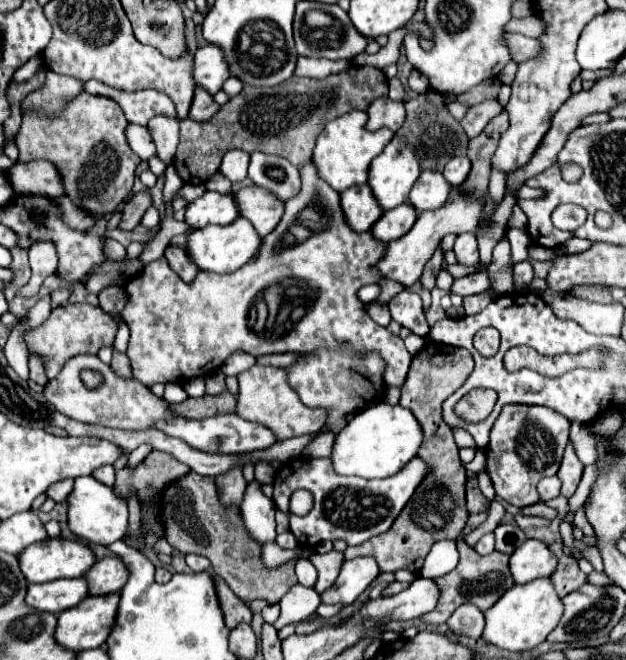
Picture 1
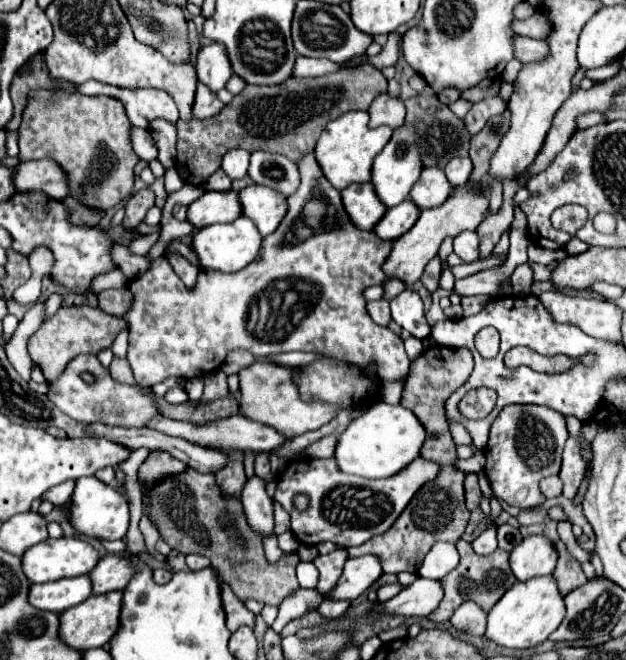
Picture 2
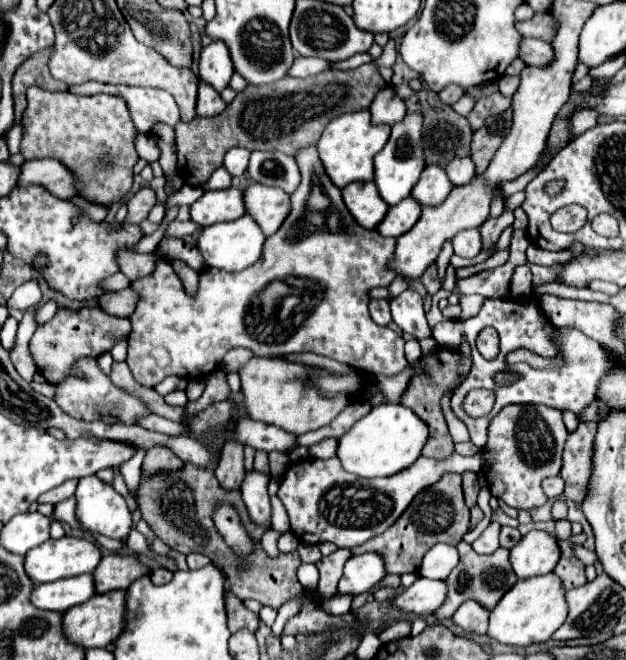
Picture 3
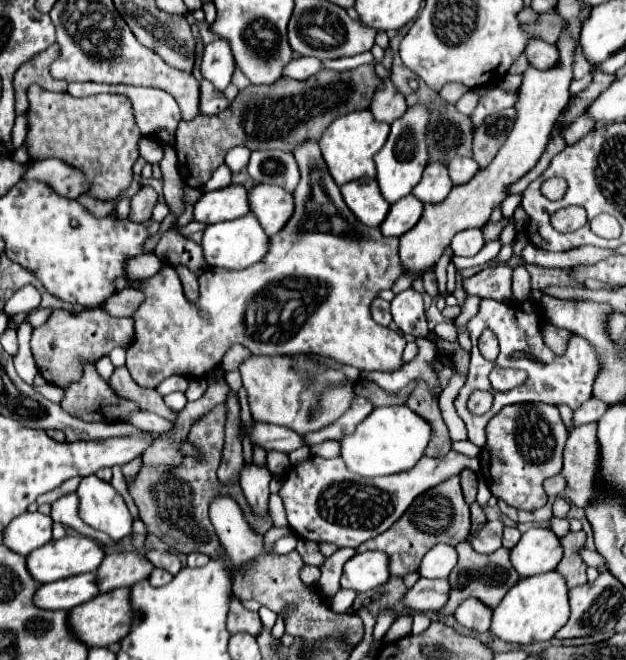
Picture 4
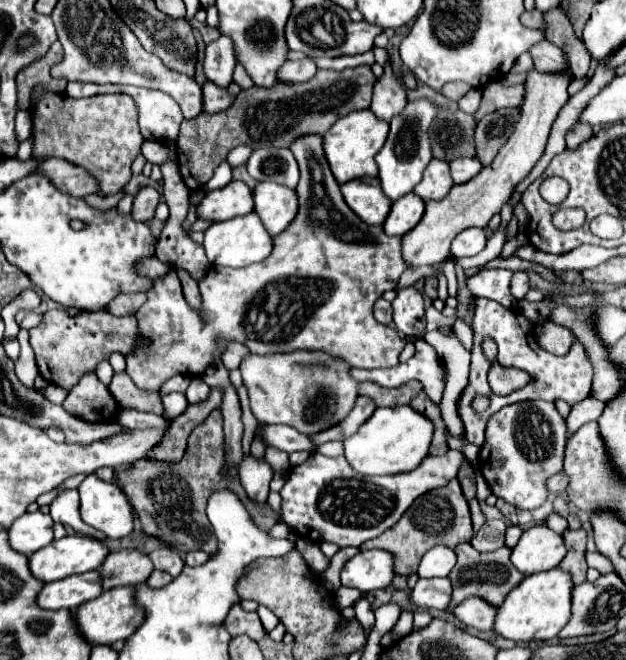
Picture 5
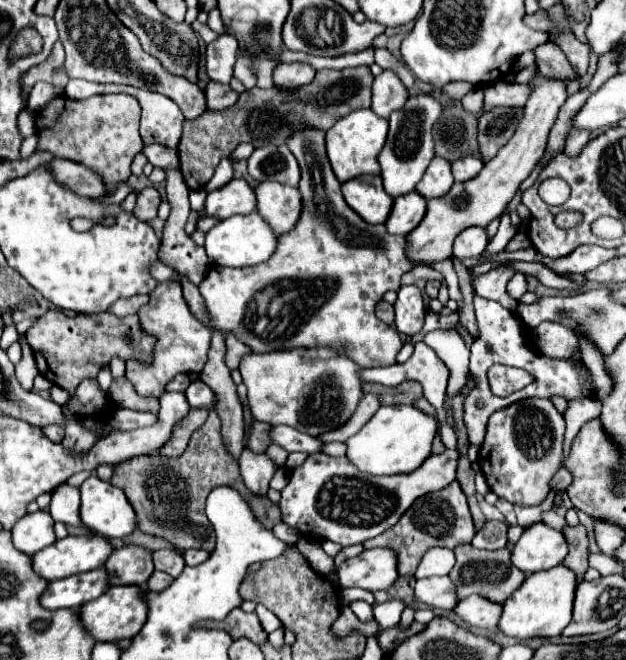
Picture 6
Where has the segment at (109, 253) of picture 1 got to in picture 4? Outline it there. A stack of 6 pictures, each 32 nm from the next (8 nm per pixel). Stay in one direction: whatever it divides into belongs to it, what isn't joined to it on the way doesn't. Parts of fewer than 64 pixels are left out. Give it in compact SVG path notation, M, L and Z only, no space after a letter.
M148 252L148 254L138 254L134 258L130 258L126 264L126 272L132 280L142 280L142 278L148 278L148 276L154 276L162 262L154 256L154 252Z

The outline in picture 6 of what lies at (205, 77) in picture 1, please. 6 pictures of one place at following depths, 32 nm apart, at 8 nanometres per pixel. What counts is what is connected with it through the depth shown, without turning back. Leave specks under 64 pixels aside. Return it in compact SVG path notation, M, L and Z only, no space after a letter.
M218 38L206 48L206 74L210 80L220 84L230 84L238 44L234 38Z

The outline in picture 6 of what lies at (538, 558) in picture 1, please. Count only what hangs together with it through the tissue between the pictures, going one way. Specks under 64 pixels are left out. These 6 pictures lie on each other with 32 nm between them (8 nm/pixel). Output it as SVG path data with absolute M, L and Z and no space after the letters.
M536 522L524 530L512 550L512 564L526 576L562 564L568 552L562 532L544 522Z

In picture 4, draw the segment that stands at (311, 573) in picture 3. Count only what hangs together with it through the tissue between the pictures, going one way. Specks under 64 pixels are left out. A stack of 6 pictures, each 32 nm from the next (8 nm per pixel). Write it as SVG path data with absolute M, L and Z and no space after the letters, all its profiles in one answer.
M305 564L300 571L300 578L304 580L304 584L308 586L316 586L316 582L320 578L320 570L316 566Z

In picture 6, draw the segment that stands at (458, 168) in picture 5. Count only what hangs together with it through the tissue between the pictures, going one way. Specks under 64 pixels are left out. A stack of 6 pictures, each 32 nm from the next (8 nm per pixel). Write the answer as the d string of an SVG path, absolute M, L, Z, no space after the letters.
M466 156L466 158L460 158L460 160L452 162L452 176L454 176L456 182L466 182L466 180L474 178L480 170L482 170L482 160L480 158Z

